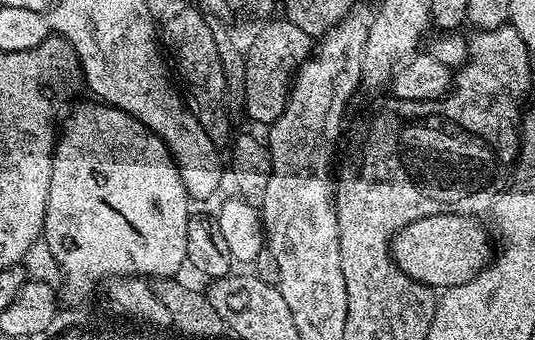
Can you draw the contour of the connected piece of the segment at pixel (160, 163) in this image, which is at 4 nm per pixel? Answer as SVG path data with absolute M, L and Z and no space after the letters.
M93 103L94 105L78 105L74 114L66 121L66 126L61 126L60 136L54 142L54 158L52 159L52 175L48 183L48 203L44 215L44 227L42 237L46 239L49 250L56 257L61 274L69 278L69 285L75 291L95 292L97 281L105 282L115 277L141 277L143 279L170 279L181 271L182 265L187 264L186 252L188 251L188 223L192 216L192 200L186 193L184 183L181 182L180 171L174 162L169 147L151 132L148 126L137 121L132 114L123 109L114 108L105 103Z

